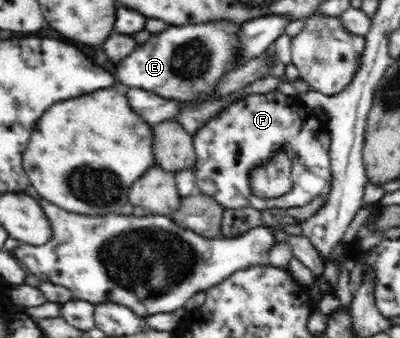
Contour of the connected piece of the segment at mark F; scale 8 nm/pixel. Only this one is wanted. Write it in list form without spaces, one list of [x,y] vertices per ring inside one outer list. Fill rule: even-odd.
[[[278,89],[248,95],[230,104],[222,115],[210,119],[193,137],[196,152],[193,171],[199,192],[213,197],[224,209],[289,209],[305,206],[331,190],[328,123],[321,121],[313,110],[308,111],[297,96],[285,95]],[[281,146],[292,158],[292,189],[279,198],[255,197],[249,187],[249,172],[255,164],[269,162]]]

